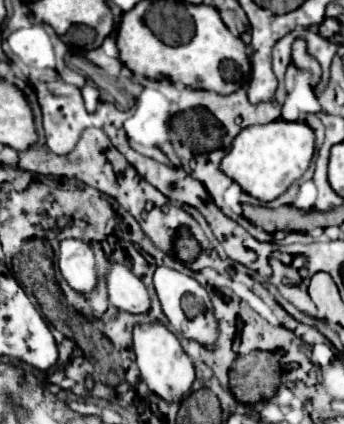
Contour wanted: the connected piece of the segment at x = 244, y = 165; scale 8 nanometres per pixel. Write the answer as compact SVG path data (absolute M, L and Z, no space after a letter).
M280 118L262 126L248 126L234 138L232 150L224 156L220 168L238 182L244 192L262 202L270 202L284 194L294 180L302 178L314 158L314 144L314 130L306 122L288 122Z

